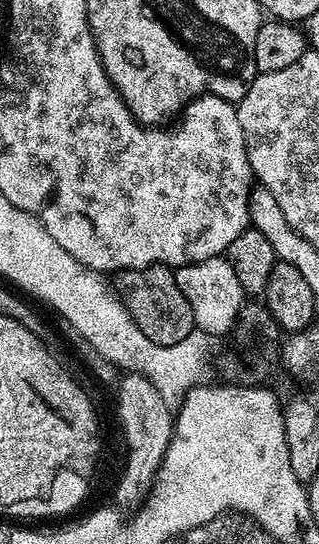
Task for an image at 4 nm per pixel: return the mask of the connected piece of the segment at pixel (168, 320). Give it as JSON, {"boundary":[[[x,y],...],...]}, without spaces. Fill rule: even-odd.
{"boundary":[[[147,266],[141,270],[117,270],[111,279],[110,286],[115,295],[126,308],[126,312],[154,340],[154,344],[169,346],[178,344],[178,340],[186,340],[196,330],[194,312],[190,308],[190,300],[182,296],[182,288],[178,288],[173,267]]]}

